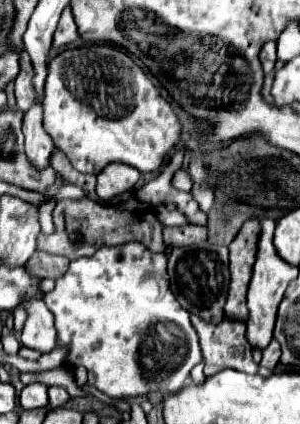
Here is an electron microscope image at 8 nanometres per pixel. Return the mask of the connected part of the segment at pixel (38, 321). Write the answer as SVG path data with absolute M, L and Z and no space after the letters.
M23 296L21 308L27 312L27 320L21 332L21 344L39 352L51 352L57 346L57 330L53 326L53 314L43 304L41 296Z

